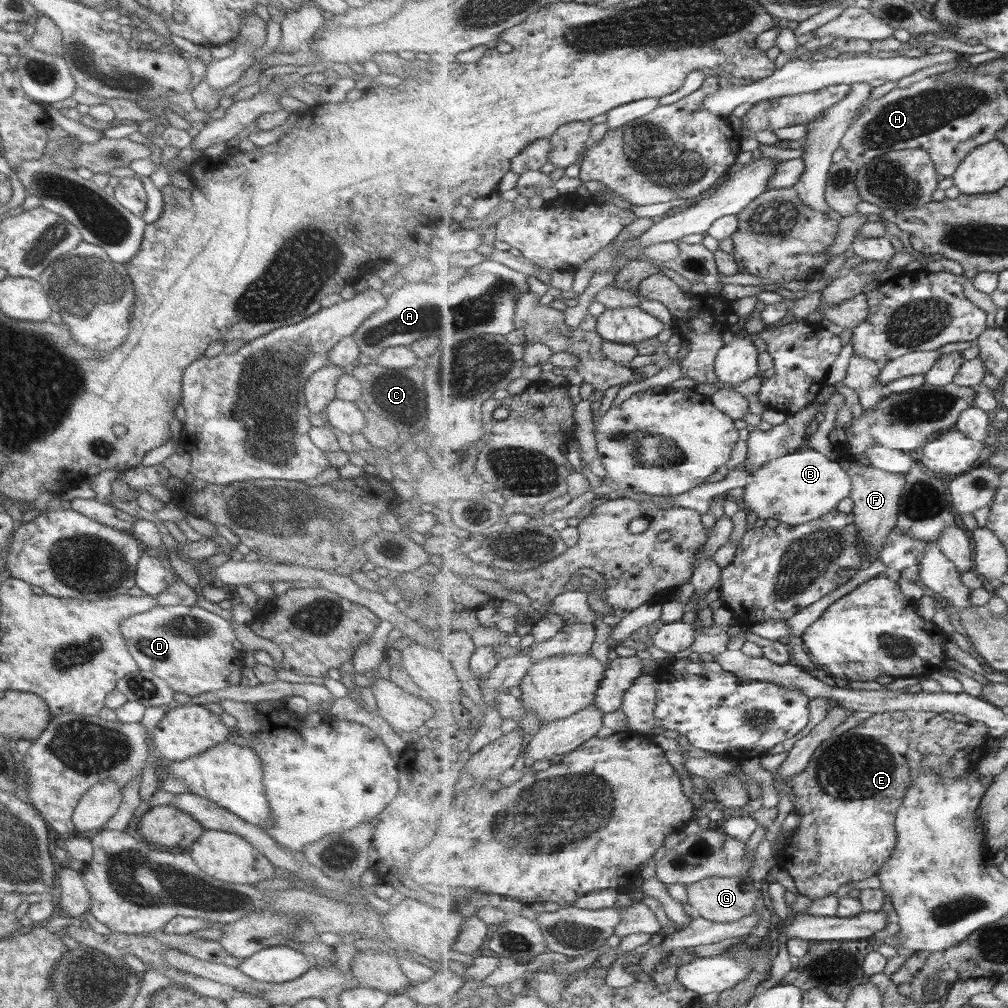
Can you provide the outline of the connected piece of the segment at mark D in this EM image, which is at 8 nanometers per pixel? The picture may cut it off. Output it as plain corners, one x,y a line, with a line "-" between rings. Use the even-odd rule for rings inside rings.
156,605
146,612
133,614
121,620
118,631
123,637
126,649
135,661
136,668
153,673
153,676
164,680
174,692
181,692
190,697
206,692
214,693
239,684
239,681
248,675
243,666
244,650
241,643
235,639
231,623
197,605

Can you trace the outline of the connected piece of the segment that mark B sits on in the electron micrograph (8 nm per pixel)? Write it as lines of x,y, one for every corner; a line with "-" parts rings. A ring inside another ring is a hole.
807,446
793,454
787,454
782,458
775,458
775,460
767,462
761,470
754,472
751,478
750,483
744,487
743,496
738,499
740,504
754,512
758,518
764,520
773,518
779,523
783,522
793,526
805,524
834,511
843,498
850,496
853,488
851,475
842,468
841,461
833,462
825,454
815,452

